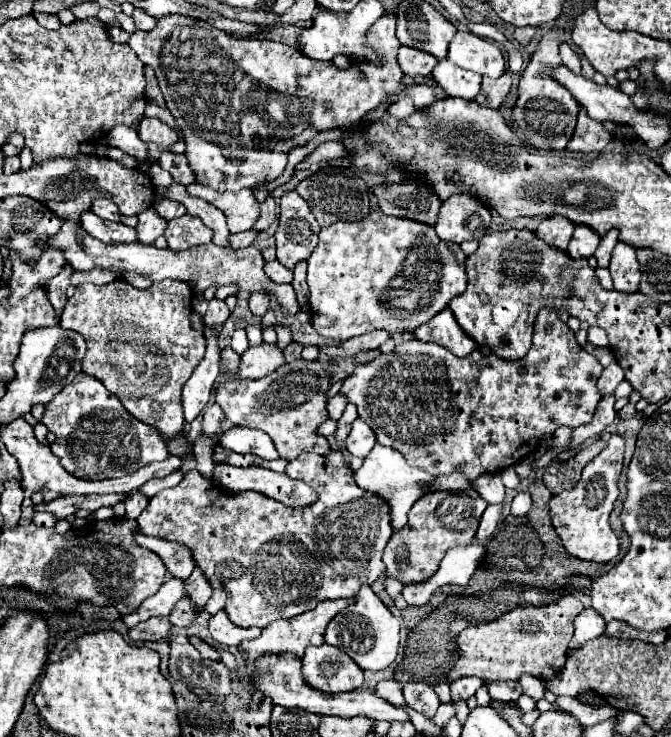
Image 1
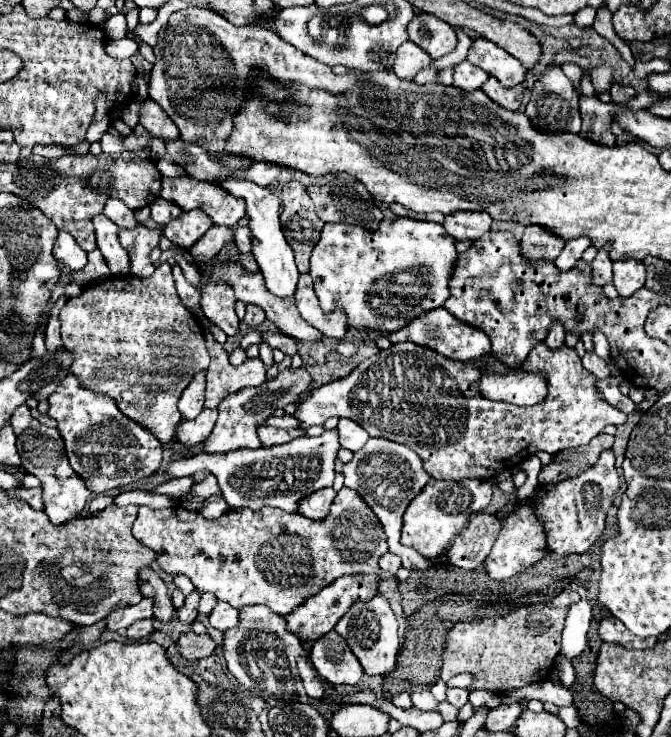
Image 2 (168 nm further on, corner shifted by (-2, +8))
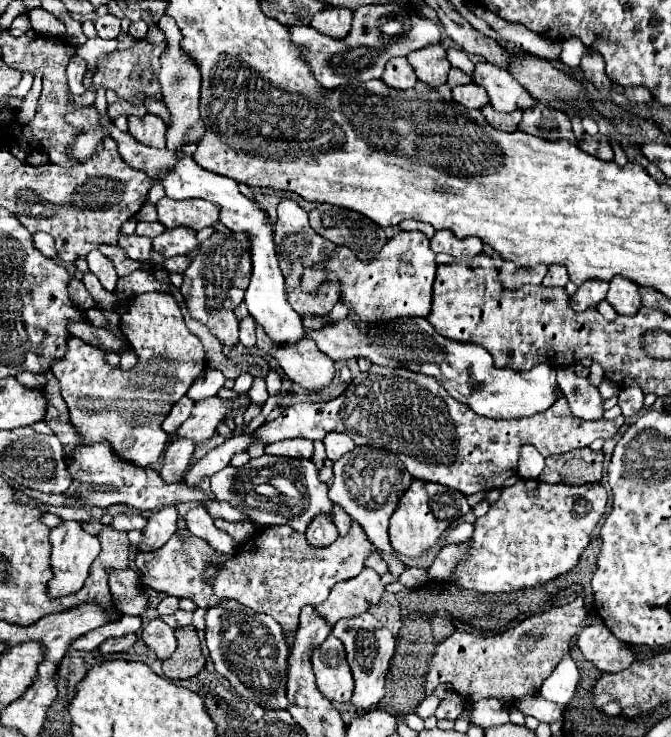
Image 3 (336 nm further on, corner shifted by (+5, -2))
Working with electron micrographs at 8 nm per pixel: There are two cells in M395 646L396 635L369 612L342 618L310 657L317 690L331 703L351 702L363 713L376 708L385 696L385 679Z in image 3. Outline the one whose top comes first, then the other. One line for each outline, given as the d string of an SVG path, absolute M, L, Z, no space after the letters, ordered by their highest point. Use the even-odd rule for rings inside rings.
M369 612L342 618L332 625L332 634L343 642L346 659L354 680L350 702L363 713L376 708L385 696L385 679L396 646L396 635Z
M332 633L310 657L315 684L331 703L350 702L354 680L346 659L343 642Z

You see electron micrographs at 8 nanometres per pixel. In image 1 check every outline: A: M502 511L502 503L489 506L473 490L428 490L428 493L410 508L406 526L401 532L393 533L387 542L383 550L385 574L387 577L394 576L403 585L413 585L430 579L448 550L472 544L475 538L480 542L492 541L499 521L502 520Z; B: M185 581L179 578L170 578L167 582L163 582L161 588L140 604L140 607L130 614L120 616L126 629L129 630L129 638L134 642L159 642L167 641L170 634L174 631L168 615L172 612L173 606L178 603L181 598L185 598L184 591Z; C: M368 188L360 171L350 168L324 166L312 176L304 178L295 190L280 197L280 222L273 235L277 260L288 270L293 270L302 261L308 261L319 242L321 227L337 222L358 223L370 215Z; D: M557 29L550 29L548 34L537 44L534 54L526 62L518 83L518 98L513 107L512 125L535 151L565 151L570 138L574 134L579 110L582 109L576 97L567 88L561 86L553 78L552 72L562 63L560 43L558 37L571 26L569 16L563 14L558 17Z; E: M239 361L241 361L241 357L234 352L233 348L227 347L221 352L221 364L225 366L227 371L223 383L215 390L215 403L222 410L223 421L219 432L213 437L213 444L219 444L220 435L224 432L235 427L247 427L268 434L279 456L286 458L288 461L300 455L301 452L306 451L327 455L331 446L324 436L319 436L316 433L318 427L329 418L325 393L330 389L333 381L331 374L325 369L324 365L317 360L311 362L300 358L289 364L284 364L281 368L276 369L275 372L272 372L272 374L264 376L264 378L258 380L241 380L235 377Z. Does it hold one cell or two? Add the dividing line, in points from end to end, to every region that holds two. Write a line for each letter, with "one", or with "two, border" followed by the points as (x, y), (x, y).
A: two, border (488, 504), (478, 520), (477, 529), (474, 533), (475, 537)
B: two, border (166, 617), (149, 617), (137, 623), (129, 631)
C: two, border (294, 191), (307, 203), (320, 227)
D: one
E: one

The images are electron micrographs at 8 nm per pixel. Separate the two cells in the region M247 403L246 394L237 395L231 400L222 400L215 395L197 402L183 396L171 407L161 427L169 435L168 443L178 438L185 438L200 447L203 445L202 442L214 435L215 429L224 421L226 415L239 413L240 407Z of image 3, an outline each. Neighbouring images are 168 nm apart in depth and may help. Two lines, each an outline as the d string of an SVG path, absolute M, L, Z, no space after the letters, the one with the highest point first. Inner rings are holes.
M217 395L194 402L194 408L189 418L169 435L168 443L178 438L185 438L194 442L197 447L202 442L210 439L216 432L220 422L226 415L234 415L240 412L240 407L248 403L248 395L237 395L236 398L222 400Z
M183 396L178 402L171 407L171 411L167 414L165 420L163 420L161 427L167 435L171 435L175 432L187 418L189 418L194 408L194 402L191 398Z

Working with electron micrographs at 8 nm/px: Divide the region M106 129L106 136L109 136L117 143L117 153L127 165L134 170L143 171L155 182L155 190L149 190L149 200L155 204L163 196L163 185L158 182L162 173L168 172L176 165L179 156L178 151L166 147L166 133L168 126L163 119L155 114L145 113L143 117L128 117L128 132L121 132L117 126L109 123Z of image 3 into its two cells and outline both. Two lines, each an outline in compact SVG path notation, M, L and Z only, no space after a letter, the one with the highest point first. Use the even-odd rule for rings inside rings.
M145 113L143 117L128 117L128 133L137 142L157 149L166 147L168 126L155 114Z
M109 123L106 129L106 136L109 136L117 143L117 153L127 165L134 170L143 171L155 182L155 190L149 190L149 200L155 204L163 196L163 185L158 182L162 173L168 172L176 165L179 156L178 151L153 148L137 142L128 132L121 132L117 126Z

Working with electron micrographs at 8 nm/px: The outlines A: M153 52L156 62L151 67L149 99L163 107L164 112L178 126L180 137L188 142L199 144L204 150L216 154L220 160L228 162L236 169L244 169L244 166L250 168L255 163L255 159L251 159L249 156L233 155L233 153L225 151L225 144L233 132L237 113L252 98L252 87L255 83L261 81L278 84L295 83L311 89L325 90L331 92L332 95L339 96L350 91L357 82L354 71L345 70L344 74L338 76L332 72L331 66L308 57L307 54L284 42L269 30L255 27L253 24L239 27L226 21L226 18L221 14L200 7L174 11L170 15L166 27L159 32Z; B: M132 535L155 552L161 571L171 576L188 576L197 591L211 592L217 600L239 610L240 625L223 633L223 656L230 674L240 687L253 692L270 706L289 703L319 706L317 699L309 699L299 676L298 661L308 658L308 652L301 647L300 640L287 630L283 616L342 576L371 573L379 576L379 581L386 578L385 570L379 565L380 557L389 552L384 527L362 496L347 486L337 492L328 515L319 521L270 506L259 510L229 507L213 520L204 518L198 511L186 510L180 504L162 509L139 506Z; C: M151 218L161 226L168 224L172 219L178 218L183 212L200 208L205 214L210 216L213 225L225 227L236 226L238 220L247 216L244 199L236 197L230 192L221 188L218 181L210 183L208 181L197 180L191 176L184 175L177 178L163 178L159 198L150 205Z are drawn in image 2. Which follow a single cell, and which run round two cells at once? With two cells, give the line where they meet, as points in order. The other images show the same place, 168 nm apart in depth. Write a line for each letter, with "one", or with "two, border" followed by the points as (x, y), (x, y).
A: one
B: two, border (239, 610), (247, 605), (260, 604), (269, 607), (275, 613), (282, 616)
C: two, border (159, 197), (162, 196), (165, 199), (171, 200), (183, 211)

